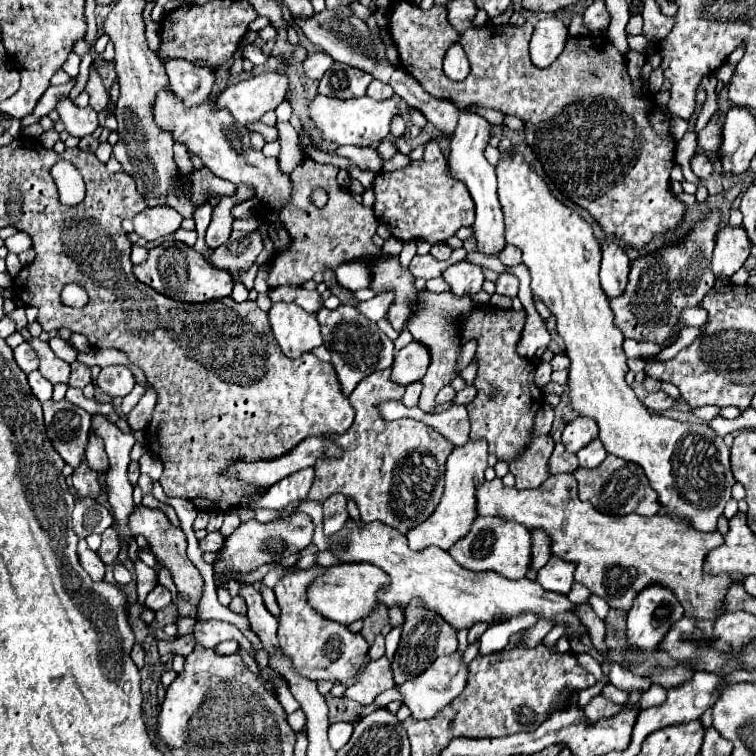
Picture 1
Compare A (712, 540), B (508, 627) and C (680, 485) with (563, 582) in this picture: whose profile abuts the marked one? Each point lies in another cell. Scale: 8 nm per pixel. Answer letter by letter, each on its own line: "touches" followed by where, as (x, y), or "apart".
A: touches (568, 560)
B: apart
C: apart

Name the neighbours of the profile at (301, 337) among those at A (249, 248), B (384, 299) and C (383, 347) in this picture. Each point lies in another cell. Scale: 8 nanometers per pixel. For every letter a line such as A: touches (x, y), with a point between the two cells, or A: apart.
A: apart
B: apart
C: touches (320, 328)

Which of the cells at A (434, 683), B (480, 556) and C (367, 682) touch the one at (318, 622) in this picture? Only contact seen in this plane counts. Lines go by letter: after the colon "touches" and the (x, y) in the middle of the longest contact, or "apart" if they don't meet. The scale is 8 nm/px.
A: apart
B: apart
C: touches (355, 677)

